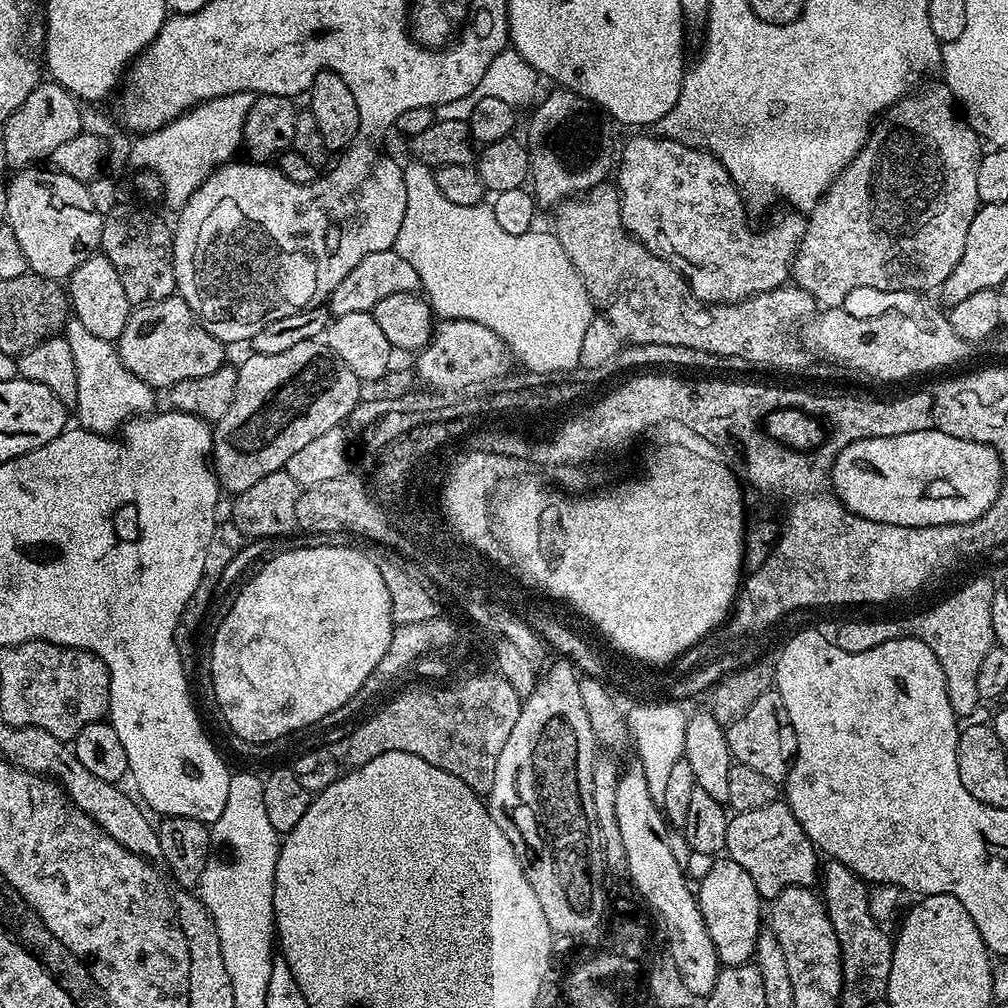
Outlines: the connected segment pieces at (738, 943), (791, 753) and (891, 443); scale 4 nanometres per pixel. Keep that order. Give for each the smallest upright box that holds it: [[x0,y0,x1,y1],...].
[[698,858,762,965],[726,690,796,782],[832,426,1004,527]]

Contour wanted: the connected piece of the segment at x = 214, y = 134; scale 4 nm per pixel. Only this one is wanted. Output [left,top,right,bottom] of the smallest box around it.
[130,91,255,210]

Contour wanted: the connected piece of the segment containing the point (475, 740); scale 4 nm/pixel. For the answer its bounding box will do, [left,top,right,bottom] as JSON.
[348,670,522,794]

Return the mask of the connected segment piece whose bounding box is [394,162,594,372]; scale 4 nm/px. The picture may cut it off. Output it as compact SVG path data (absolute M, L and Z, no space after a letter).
M408 162L408 165L403 165L402 171L406 186L406 214L402 217L402 230L398 230L394 250L402 258L406 258L410 266L414 266L414 271L420 279L420 288L428 303L432 305L433 313L446 320L469 320L486 326L486 330L493 332L508 347L515 363L529 368L532 372L568 372L572 367L575 369L579 365L582 354L582 337L586 335L586 326L590 326L594 315L594 305L592 299L588 297L586 286L582 286L582 278L574 270L570 258L566 258L566 250L562 250L558 238L551 231L539 232L539 230L533 230L521 236L506 234L506 230L502 230L502 226L494 222L494 214L487 203L481 202L474 206L454 206L454 202L446 202L446 197L438 190L438 182L433 169L426 167L425 164Z

